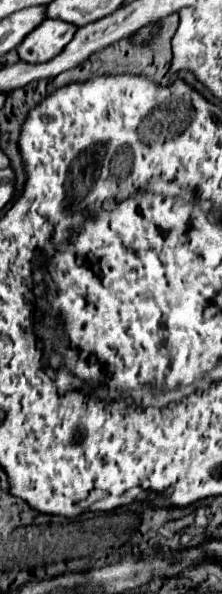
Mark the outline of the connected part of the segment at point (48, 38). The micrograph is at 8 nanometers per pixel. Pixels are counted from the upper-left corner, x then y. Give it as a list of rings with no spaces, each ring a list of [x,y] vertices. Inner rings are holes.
[[[46,20],[38,28],[34,28],[18,46],[20,60],[36,64],[46,62],[60,54],[64,46],[74,38],[76,26],[62,20]]]

